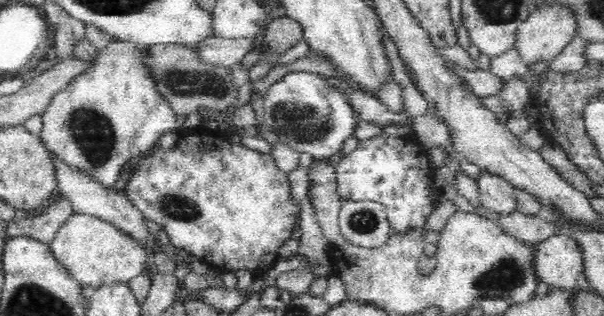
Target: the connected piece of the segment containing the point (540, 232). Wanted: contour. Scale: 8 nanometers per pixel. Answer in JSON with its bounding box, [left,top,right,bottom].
[494,209,560,246]

